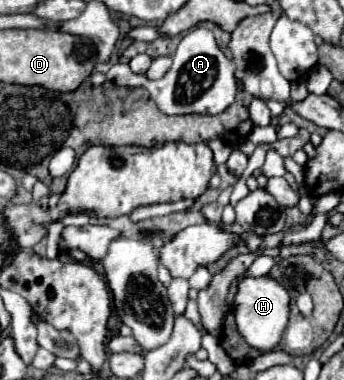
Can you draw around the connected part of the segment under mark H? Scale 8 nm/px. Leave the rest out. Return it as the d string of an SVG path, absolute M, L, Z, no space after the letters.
M271 276L245 278L239 284L239 292L235 296L235 320L239 334L245 338L249 346L261 352L273 350L279 344L289 320L289 292Z

